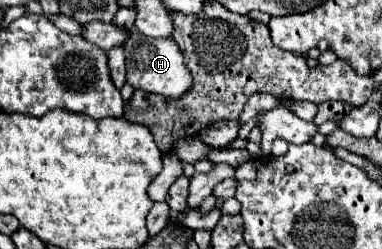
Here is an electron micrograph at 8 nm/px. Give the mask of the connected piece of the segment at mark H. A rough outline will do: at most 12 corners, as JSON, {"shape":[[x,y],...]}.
{"shape":[[134,31],[126,83],[182,97],[192,75],[172,37]]}

